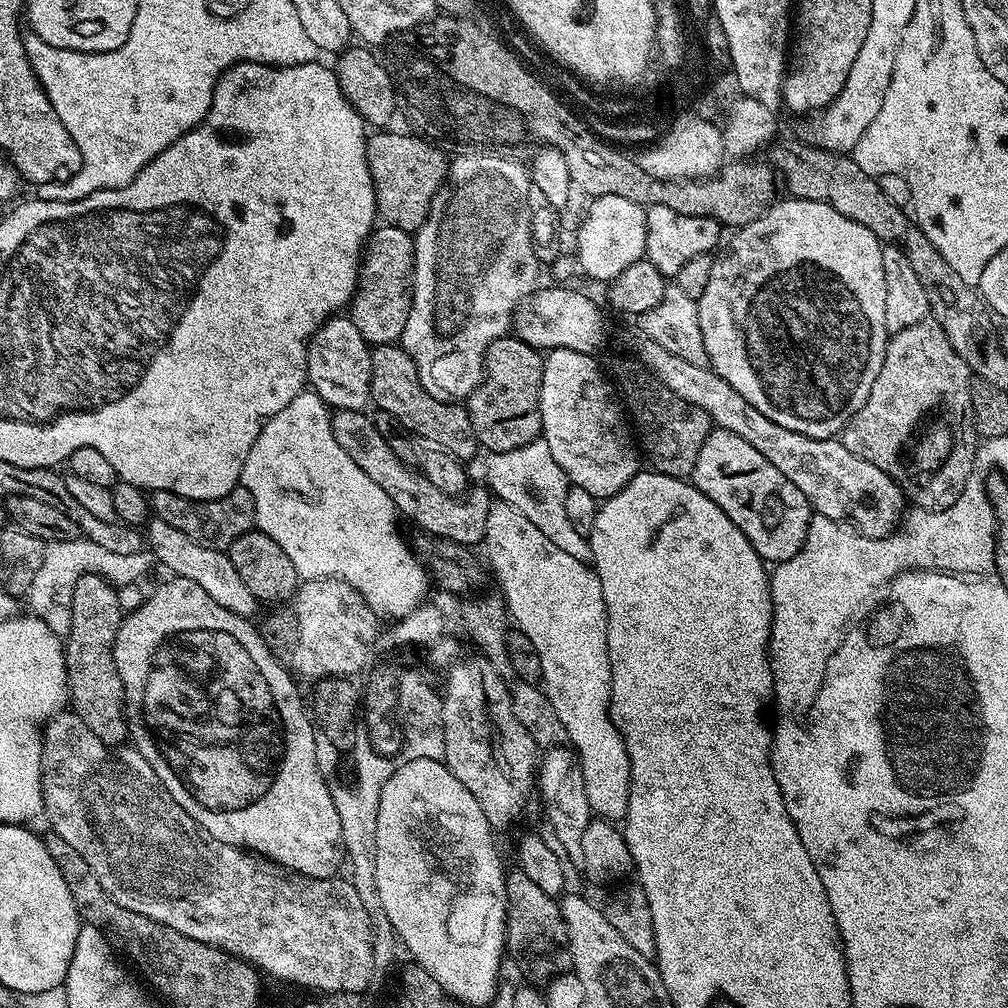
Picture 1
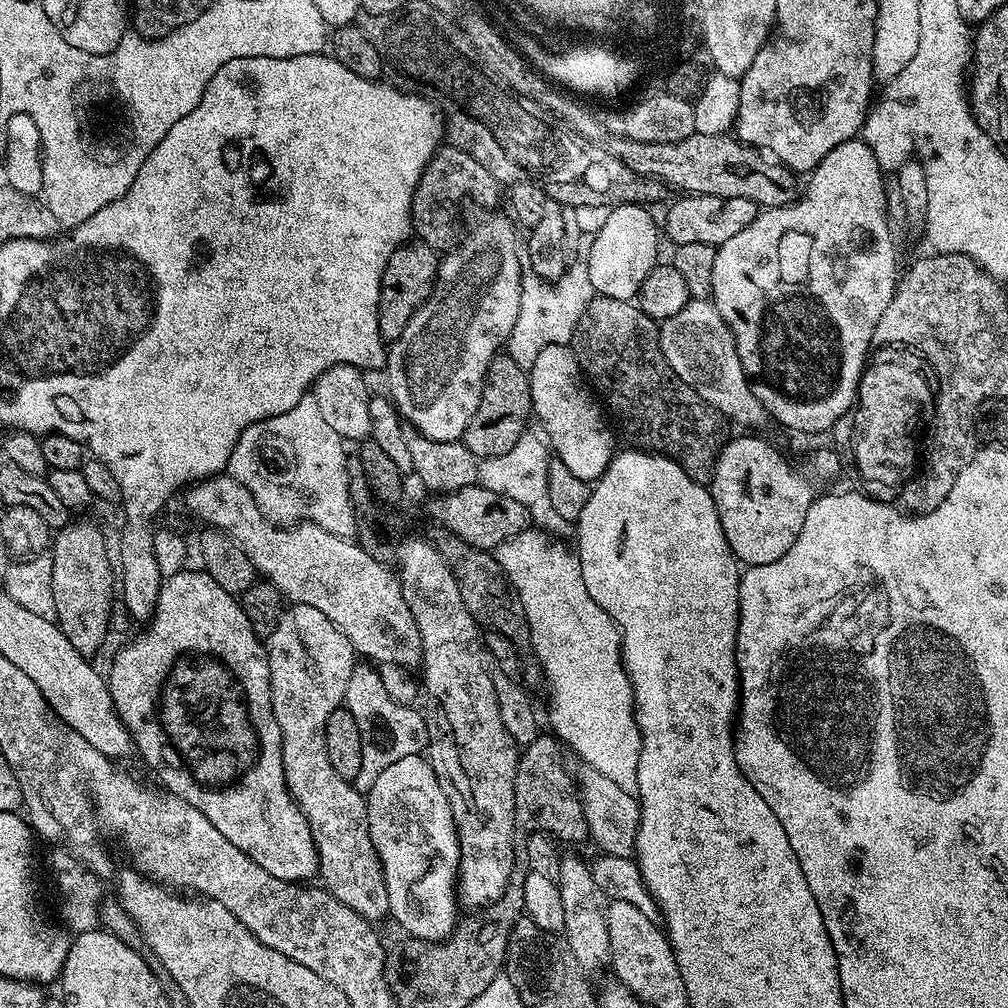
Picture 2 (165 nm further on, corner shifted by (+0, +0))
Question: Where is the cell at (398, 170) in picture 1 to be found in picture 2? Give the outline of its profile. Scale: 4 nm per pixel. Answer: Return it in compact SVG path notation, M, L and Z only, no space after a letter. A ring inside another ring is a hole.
M451 146L441 147L433 154L414 190L412 227L415 235L434 249L451 249L457 243L455 212L459 210L460 203L467 196L473 196L484 204L492 204L496 200L496 188L496 179L485 168L478 166L470 154Z

